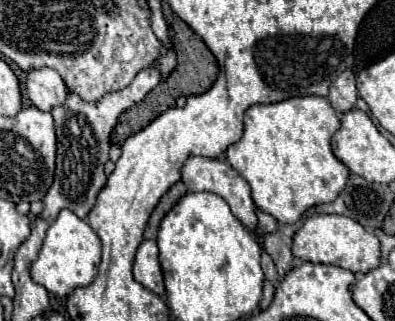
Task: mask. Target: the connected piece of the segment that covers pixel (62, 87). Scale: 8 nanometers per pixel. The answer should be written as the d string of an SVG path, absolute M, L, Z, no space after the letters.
M53 69L27 71L27 95L41 111L51 111L55 105L63 105L67 99L67 85Z

